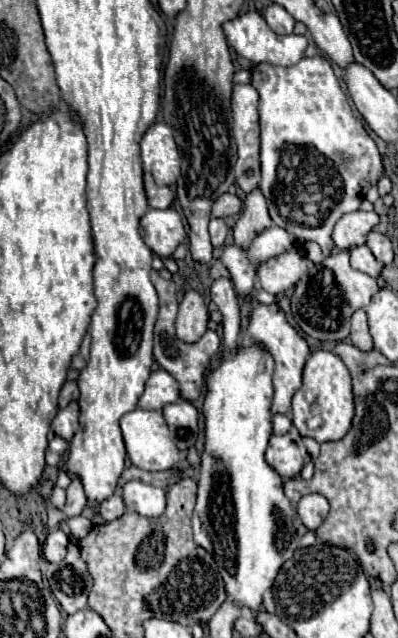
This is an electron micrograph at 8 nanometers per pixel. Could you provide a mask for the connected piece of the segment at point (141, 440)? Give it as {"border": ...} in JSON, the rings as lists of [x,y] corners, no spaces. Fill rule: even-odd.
{"border":[[[135,408],[133,412],[121,418],[121,432],[123,432],[127,456],[133,466],[149,472],[159,472],[159,470],[171,470],[179,462],[179,448],[171,442],[167,422],[159,410]]]}

